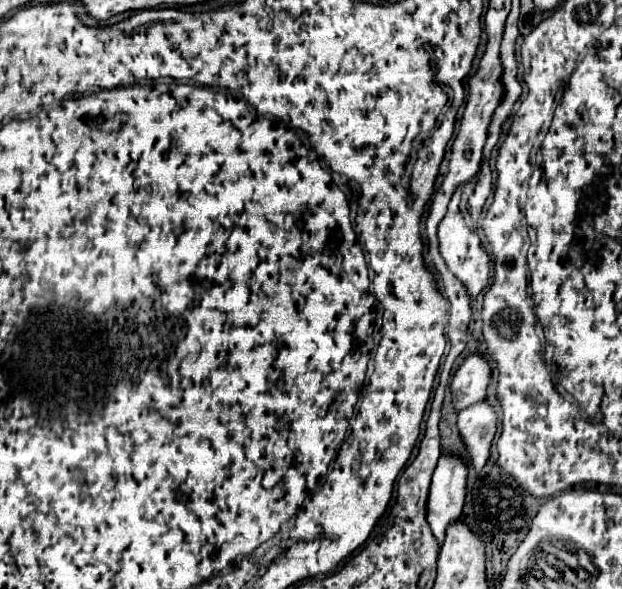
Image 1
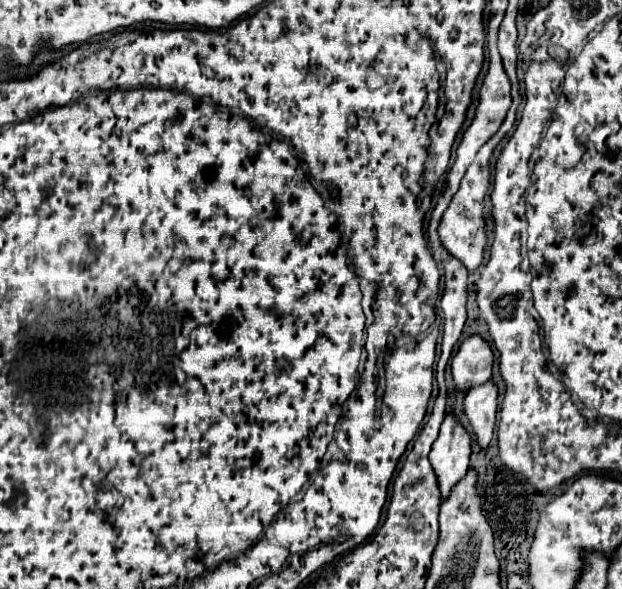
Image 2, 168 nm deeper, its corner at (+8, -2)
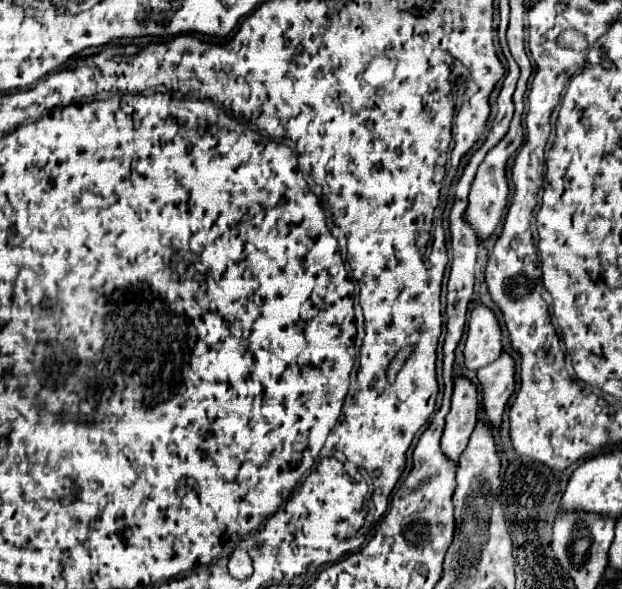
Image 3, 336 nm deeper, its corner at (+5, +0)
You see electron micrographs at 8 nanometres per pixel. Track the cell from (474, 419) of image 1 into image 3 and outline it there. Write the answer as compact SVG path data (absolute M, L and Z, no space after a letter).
M503 350L493 364L477 370L477 378L483 388L485 418L493 426L499 426L505 404L515 392L515 360Z

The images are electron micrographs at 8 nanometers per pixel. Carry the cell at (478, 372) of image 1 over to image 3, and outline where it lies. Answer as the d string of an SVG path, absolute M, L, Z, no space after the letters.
M483 304L471 310L469 336L465 344L465 364L471 370L479 370L491 364L501 354L501 326L495 312Z

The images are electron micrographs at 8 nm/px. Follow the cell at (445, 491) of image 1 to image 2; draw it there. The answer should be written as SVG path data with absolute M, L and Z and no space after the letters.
M446 416L440 428L440 436L430 450L430 464L438 478L442 502L450 496L450 490L466 476L470 452L472 446L468 432L458 424L456 418Z

